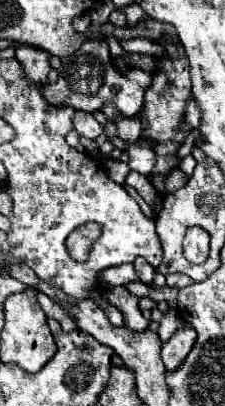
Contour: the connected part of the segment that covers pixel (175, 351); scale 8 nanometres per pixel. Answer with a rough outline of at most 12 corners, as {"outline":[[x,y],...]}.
{"outline":[[182,327],[162,345],[162,361],[168,371],[182,365],[196,331]]}

